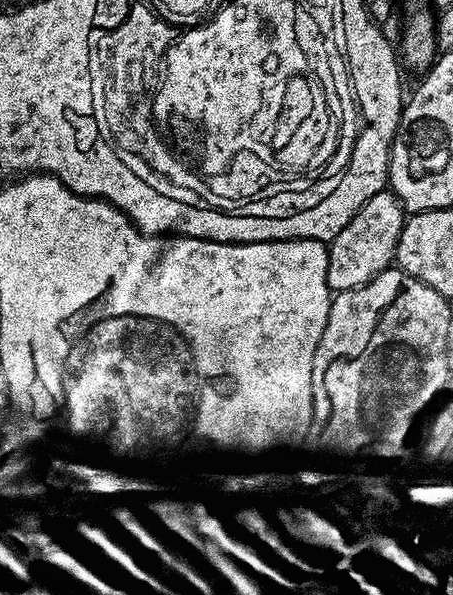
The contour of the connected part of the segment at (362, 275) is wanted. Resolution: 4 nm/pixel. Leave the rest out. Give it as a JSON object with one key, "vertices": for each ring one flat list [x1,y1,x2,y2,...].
{"vertices":[[385,190,374,194,374,198,370,198,370,202,366,202,366,206,362,206,362,210,358,210,358,214,354,214,354,218,350,218,350,222,346,222,346,226,342,226,340,233,327,245,329,289,337,293,360,288,393,267,405,219,404,207,393,192]]}

